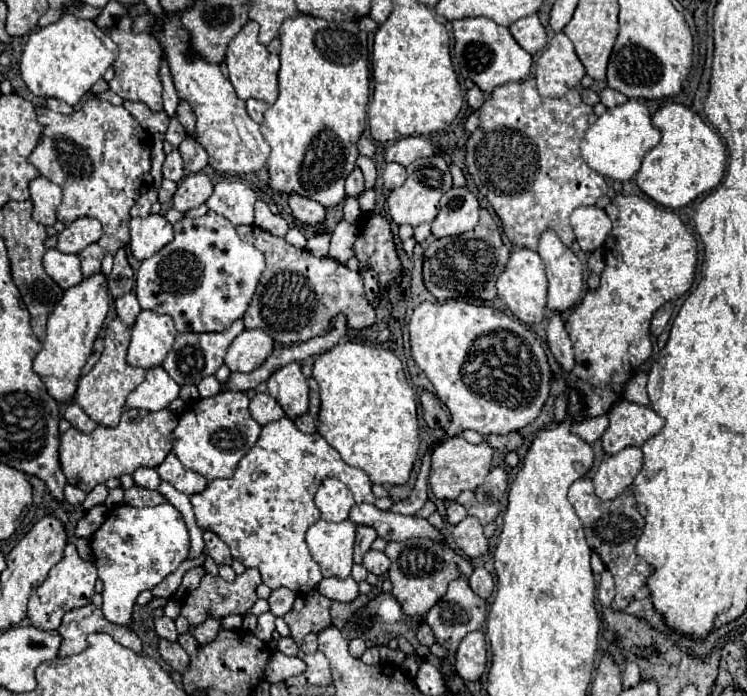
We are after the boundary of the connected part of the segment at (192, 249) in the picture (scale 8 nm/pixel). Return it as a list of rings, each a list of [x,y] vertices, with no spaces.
[[[211,210],[205,216],[195,218],[195,220],[189,220],[189,218],[179,220],[173,226],[173,234],[175,234],[173,242],[163,246],[151,258],[143,260],[137,270],[135,296],[141,308],[155,312],[155,314],[169,314],[179,332],[223,332],[227,330],[235,320],[243,318],[253,298],[259,276],[265,268],[263,254],[255,246],[245,244],[237,236],[235,226],[227,218]]]

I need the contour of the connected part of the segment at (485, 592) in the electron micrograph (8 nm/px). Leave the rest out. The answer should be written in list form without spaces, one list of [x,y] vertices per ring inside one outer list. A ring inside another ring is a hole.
[[[475,568],[473,570],[473,574],[469,576],[469,586],[481,598],[489,598],[493,588],[495,588],[493,578],[491,578],[491,574],[485,568]]]

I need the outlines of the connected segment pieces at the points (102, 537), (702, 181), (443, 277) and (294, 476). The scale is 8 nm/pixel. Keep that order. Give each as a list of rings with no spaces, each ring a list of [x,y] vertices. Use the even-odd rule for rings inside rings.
[[[169,502],[151,508],[121,504],[109,512],[107,520],[93,534],[91,550],[103,582],[101,610],[109,622],[129,626],[139,592],[153,590],[167,574],[175,572],[177,566],[187,560],[189,532],[181,512]]]
[[[667,104],[653,114],[653,126],[661,130],[661,142],[647,152],[635,176],[647,196],[665,208],[681,208],[721,182],[728,163],[726,146],[697,114],[683,104]]]
[[[481,208],[479,224],[459,236],[437,238],[423,254],[423,282],[427,290],[439,300],[493,300],[497,296],[495,282],[505,270],[509,248],[501,240],[501,232],[493,216]]]
[[[281,418],[277,422],[265,424],[259,440],[255,446],[241,458],[239,466],[235,468],[233,478],[229,480],[213,480],[209,482],[207,490],[201,494],[191,496],[193,512],[197,526],[201,530],[211,530],[217,534],[227,546],[231,548],[231,556],[239,560],[245,568],[255,568],[261,572],[263,584],[271,590],[275,588],[289,588],[295,594],[307,594],[309,590],[315,590],[323,578],[319,564],[311,558],[307,544],[305,544],[305,532],[311,524],[319,520],[319,510],[313,502],[313,496],[317,492],[317,486],[325,478],[337,478],[341,482],[353,482],[353,496],[355,502],[375,502],[375,494],[371,490],[371,480],[361,468],[353,468],[345,464],[335,448],[327,444],[327,440],[321,434],[303,434],[295,428],[295,424],[289,418]]]

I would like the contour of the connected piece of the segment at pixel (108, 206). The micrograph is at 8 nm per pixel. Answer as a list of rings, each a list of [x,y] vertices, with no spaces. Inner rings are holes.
[[[89,98],[79,110],[71,112],[69,116],[57,114],[45,106],[35,108],[37,120],[43,124],[43,134],[39,144],[29,156],[29,162],[39,170],[41,176],[55,182],[63,190],[63,202],[57,208],[57,220],[69,226],[73,220],[91,216],[103,224],[103,236],[99,240],[101,248],[107,254],[115,254],[119,248],[129,244],[129,210],[135,200],[153,184],[151,176],[151,136],[141,128],[141,124],[123,108],[103,102],[99,98]],[[105,140],[111,140],[111,158],[105,156]]]

